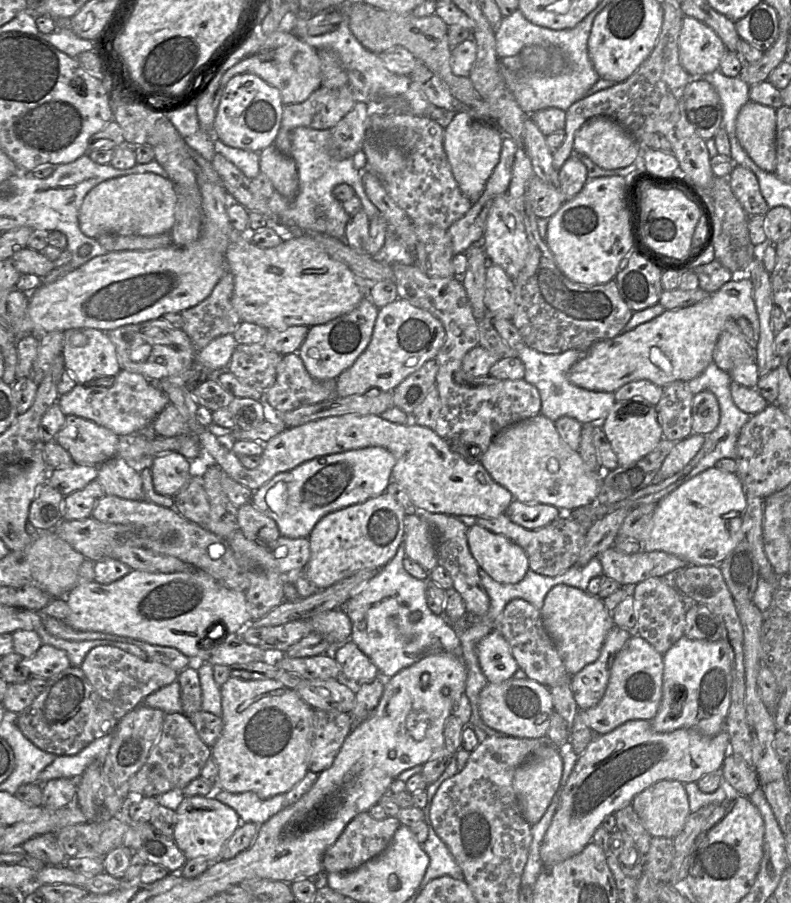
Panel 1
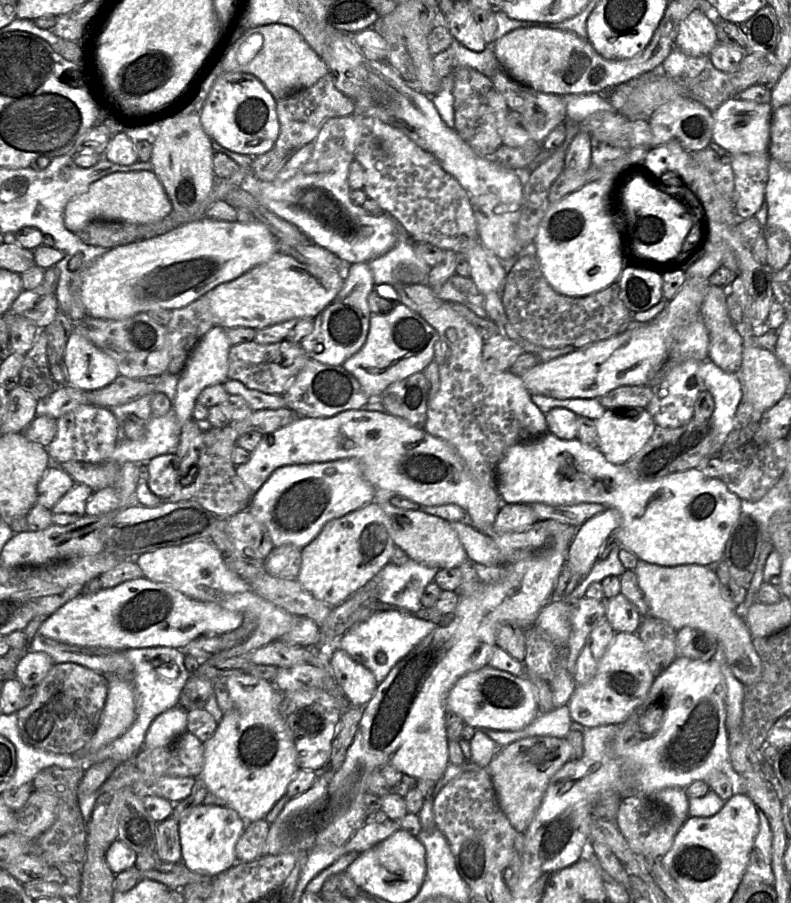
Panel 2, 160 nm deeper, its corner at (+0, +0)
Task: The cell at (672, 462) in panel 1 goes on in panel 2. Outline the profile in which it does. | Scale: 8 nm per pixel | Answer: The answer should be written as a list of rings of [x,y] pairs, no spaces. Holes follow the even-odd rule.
[[[612,508],[593,516],[578,528],[566,556],[565,567],[584,578],[598,559],[606,539],[620,526],[620,513]]]

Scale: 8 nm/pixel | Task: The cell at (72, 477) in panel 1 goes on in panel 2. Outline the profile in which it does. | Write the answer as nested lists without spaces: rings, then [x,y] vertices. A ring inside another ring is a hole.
[[[49,466],[38,483],[36,504],[51,509],[75,484],[62,468]]]

